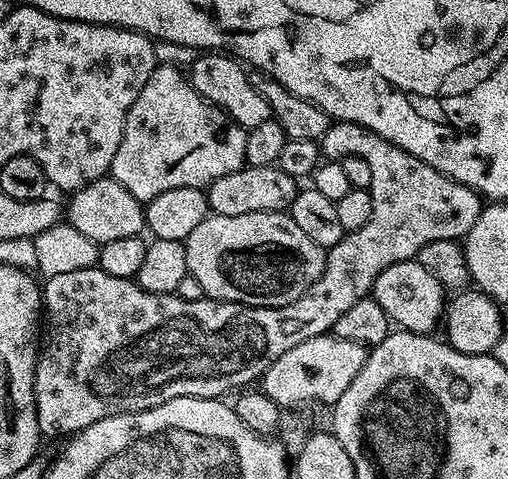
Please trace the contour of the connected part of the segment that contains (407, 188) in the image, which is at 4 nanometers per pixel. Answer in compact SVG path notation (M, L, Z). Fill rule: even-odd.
M338 121L330 124L329 130L321 137L319 144L322 158L340 162L344 157L358 157L359 159L367 159L368 165L371 166L371 192L375 198L375 225L376 228L381 228L381 253L353 253L350 255L349 261L342 263L341 269L326 268L324 274L317 281L315 291L305 293L299 299L295 299L295 303L291 303L287 307L255 307L234 301L215 301L212 299L188 301L178 297L176 293L146 293L144 289L138 286L136 280L119 275L107 275L107 271L103 271L100 267L71 271L64 275L48 278L43 285L43 348L37 358L37 370L35 371L35 403L37 404L37 418L39 419L39 431L42 438L61 437L60 439L65 439L72 434L80 433L82 429L91 427L91 423L99 423L99 419L107 419L120 413L138 413L144 409L155 407L159 403L167 403L167 399L175 399L176 397L224 398L226 396L224 393L231 392L230 394L232 394L234 391L248 386L245 385L248 381L254 380L253 382L256 382L267 372L270 363L279 359L279 355L283 355L283 351L291 351L291 347L296 347L297 344L303 343L307 339L330 332L333 324L339 319L339 315L351 311L351 307L355 307L355 303L359 303L362 296L372 290L375 279L384 269L400 261L414 260L420 249L425 247L427 243L433 243L436 240L457 241L464 239L467 231L471 231L471 227L475 227L475 219L479 219L483 208L483 198L480 193L476 193L471 187L451 179L439 171L435 171L435 167L423 163L423 159L415 159L415 155L395 147L395 143L375 135L375 131L371 131L359 123Z

